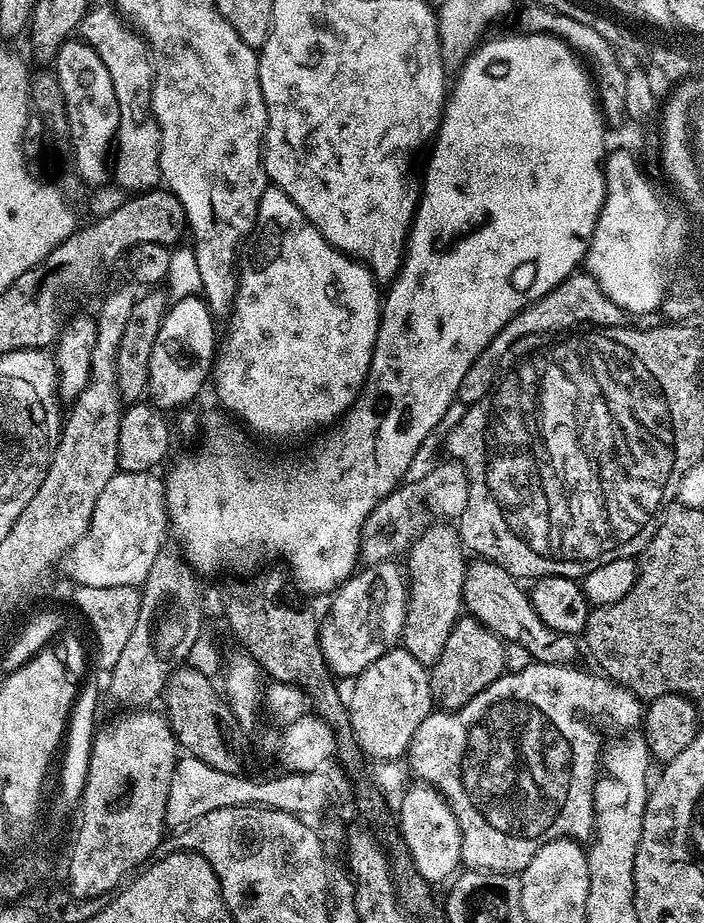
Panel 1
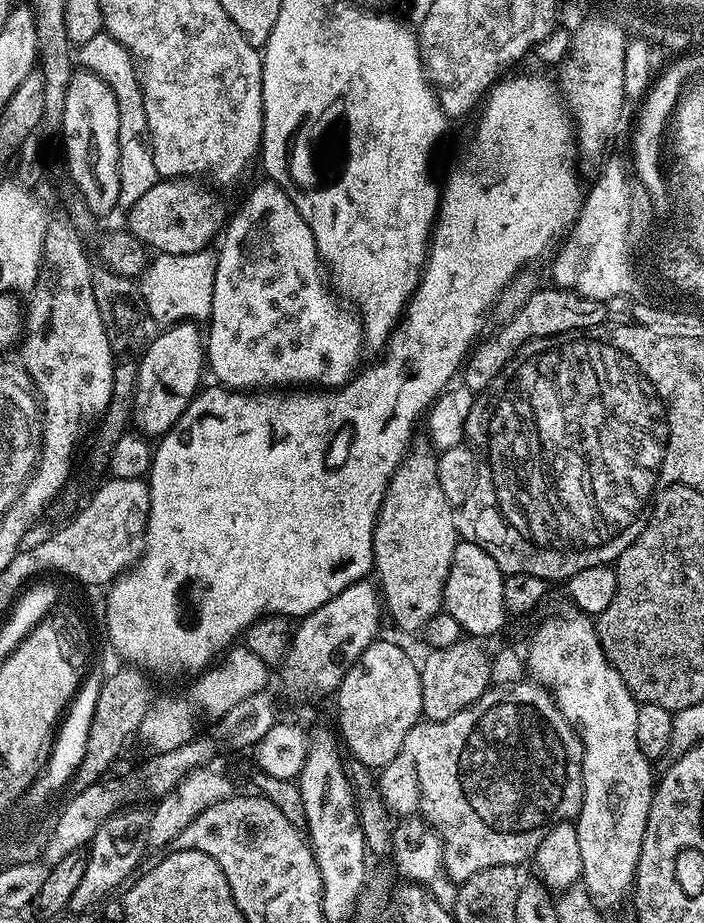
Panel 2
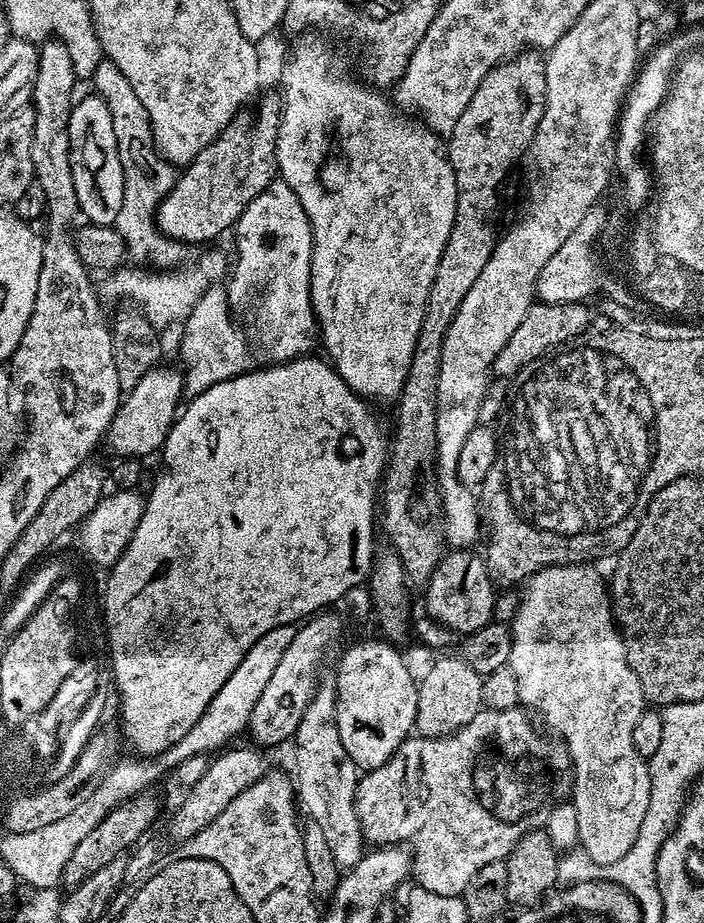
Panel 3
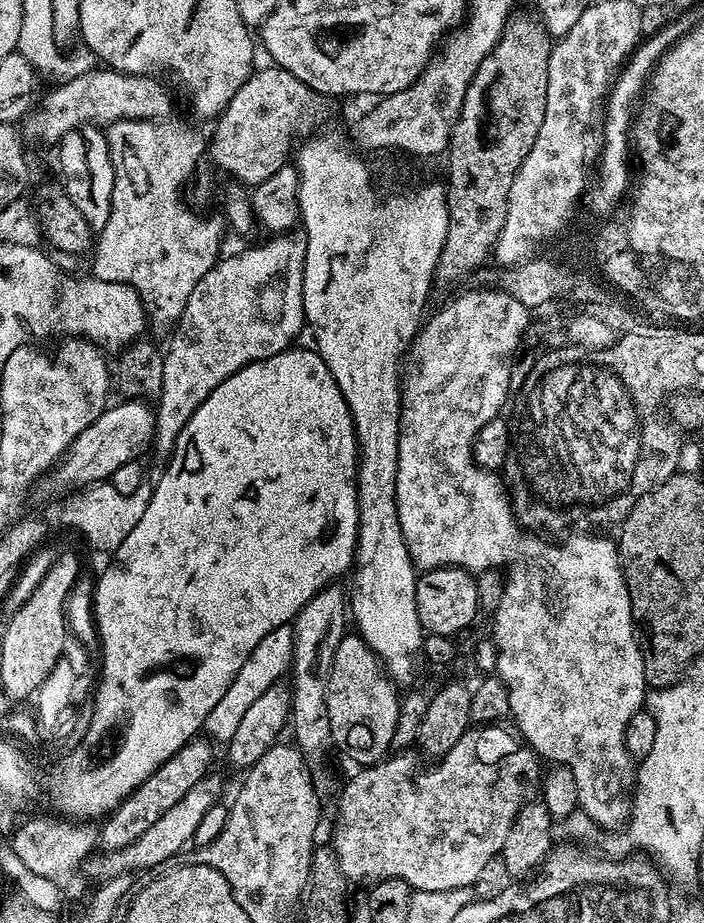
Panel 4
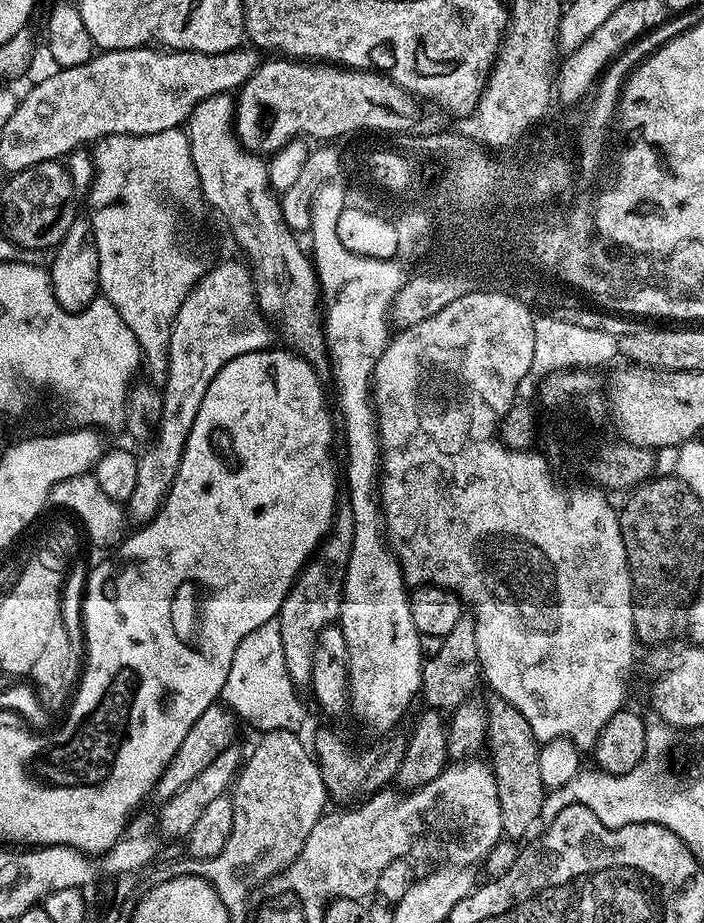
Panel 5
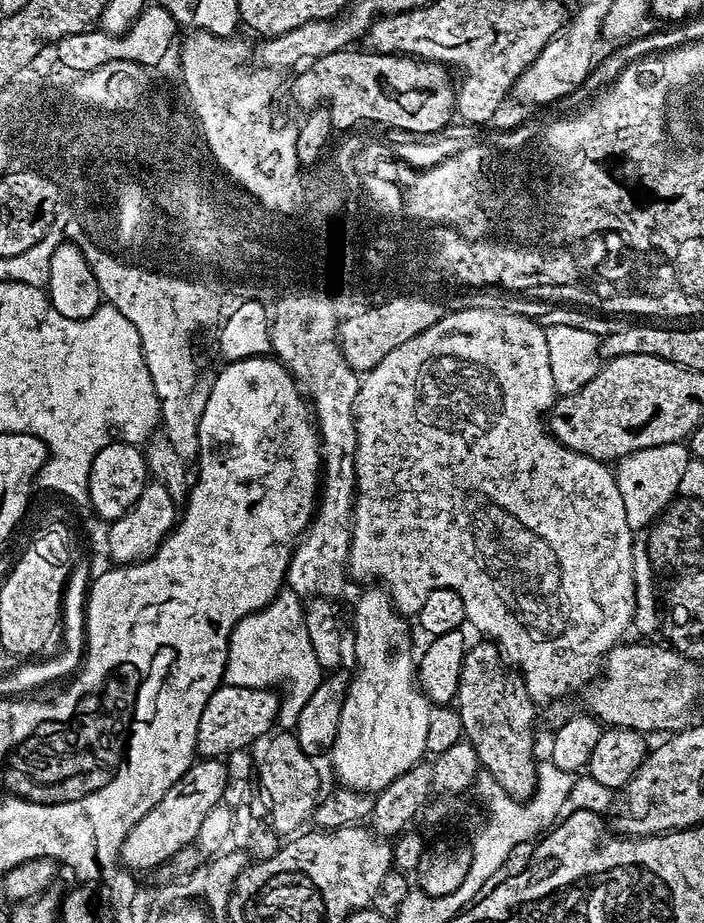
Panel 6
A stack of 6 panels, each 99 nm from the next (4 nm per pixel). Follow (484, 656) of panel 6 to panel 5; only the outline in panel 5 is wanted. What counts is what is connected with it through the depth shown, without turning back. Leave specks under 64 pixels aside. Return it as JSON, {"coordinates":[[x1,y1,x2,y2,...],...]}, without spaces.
{"coordinates":[[496,698,487,705,489,712,489,730,486,748,492,751,490,763,496,774,498,794,502,806,502,826,504,836,513,842,521,842,532,832,532,827,540,824,542,804,546,789,542,782,540,765,541,741,537,740,530,722,514,710,514,706]]}

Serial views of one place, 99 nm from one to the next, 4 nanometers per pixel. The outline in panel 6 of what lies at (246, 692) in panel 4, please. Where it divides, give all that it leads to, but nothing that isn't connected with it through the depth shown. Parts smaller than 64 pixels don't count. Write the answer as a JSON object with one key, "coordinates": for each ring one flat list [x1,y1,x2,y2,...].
{"coordinates":[[278,592,267,605,268,612,261,608,252,612,252,620,244,617,232,631,236,636,228,640,228,655,232,664,224,670,225,683,239,688,270,688,278,682,290,682,286,688,288,696,281,697,277,712,277,725,284,730,295,729,302,708,321,685,324,669,317,662,310,640,304,640,304,630,296,633,296,605,301,599,292,600,296,595,291,592,284,596]]}

